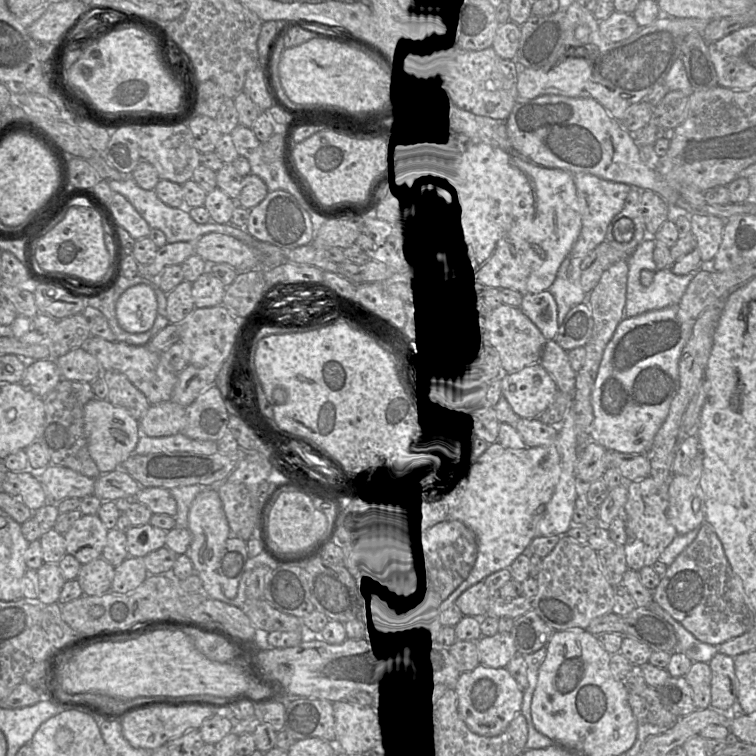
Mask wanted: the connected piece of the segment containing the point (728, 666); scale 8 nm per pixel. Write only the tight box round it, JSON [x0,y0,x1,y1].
[708,652,738,711]

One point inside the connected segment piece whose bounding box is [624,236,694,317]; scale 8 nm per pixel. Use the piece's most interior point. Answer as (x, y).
(648, 288)

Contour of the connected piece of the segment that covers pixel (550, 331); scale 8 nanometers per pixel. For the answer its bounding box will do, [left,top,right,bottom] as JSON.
[520,290,558,341]

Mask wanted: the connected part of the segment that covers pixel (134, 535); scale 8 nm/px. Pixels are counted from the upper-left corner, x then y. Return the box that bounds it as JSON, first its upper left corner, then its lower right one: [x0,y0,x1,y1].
[126,524,167,558]

